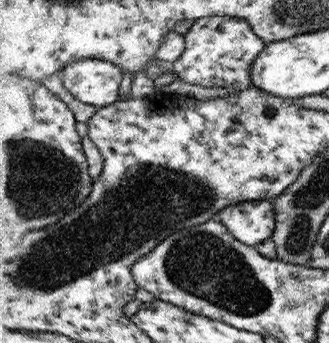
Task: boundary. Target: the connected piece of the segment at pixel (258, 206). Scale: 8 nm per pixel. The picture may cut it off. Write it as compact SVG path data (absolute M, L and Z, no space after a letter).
M249 201L227 207L219 219L237 236L250 246L272 237L276 227L275 205L271 201Z

